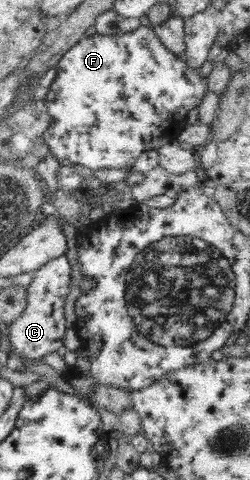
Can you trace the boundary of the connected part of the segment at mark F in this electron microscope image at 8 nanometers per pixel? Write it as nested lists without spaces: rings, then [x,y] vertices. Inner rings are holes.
[[[151,25],[125,35],[96,33],[84,37],[56,63],[56,76],[44,97],[51,125],[43,132],[50,153],[61,166],[83,165],[91,170],[127,169],[145,151],[159,150],[178,139],[187,113],[197,107],[208,91],[206,78],[191,69],[185,59],[167,49]]]

